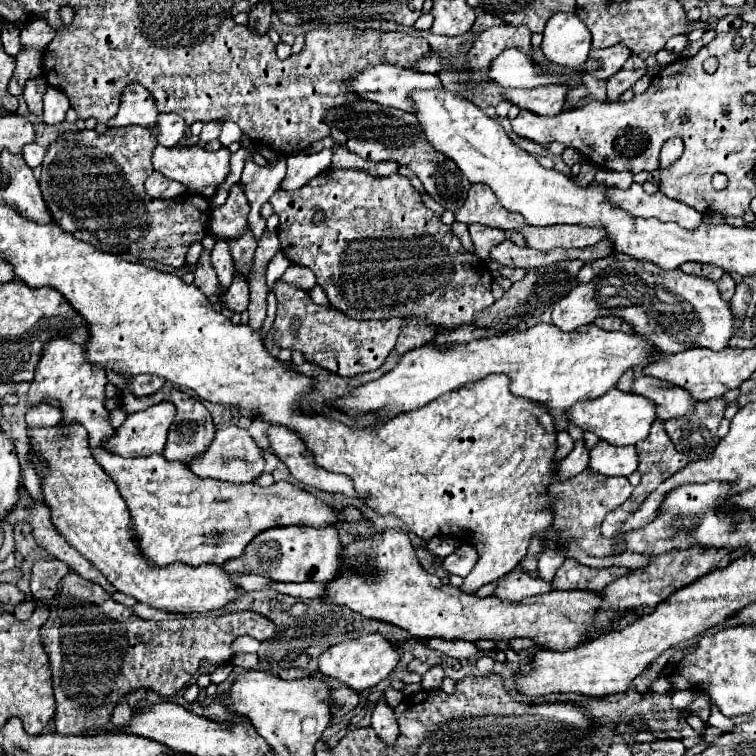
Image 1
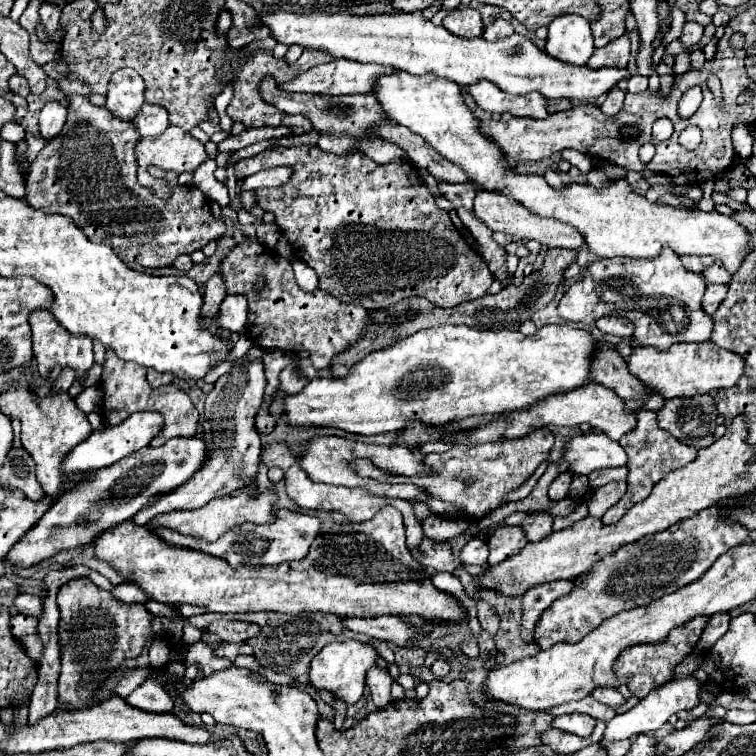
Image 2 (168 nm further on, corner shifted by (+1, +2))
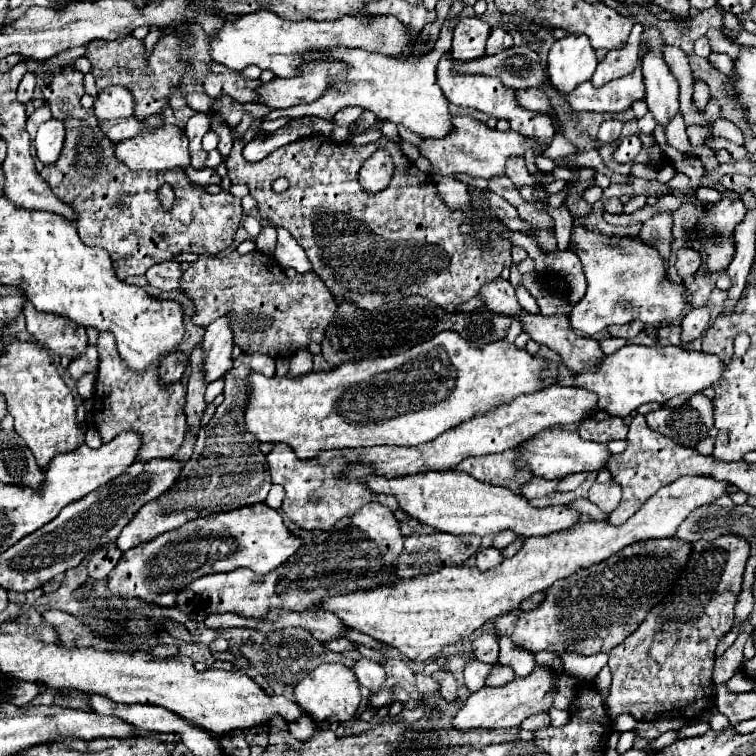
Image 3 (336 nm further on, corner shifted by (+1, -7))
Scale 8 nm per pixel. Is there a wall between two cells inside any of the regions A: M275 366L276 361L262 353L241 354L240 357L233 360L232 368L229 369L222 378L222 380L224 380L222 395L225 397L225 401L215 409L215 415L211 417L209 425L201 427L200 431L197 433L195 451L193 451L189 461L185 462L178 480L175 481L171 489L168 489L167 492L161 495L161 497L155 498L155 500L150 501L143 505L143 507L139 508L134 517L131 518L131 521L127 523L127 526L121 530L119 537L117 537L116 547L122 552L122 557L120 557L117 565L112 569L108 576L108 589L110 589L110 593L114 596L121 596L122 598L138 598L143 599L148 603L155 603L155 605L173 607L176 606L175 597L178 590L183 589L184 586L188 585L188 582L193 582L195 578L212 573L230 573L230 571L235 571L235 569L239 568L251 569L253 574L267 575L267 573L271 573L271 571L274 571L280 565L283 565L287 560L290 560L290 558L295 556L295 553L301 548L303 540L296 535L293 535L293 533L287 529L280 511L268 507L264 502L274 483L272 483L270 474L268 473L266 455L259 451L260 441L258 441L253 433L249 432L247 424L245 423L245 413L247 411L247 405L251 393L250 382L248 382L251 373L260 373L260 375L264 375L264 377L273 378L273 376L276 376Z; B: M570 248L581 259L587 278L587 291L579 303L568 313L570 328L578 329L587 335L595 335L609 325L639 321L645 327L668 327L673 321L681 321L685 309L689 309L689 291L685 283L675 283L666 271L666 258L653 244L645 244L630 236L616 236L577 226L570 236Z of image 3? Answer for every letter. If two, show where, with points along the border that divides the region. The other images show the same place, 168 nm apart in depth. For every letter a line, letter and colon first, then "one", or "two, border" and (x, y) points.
A: two, border (263, 502), (254, 502), (238, 508), (192, 518), (176, 528), (162, 532), (122, 552)
B: one

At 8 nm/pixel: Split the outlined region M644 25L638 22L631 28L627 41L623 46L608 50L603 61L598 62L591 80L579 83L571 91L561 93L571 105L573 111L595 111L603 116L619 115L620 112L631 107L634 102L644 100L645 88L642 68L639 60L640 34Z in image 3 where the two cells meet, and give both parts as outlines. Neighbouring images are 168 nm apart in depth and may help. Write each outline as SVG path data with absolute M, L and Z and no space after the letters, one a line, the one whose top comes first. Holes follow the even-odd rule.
M638 22L631 28L627 41L623 46L608 50L603 61L598 62L596 71L591 77L591 83L595 87L601 87L604 83L618 77L624 77L633 73L639 60L640 34L643 32L644 25Z
M638 64L633 73L612 79L601 87L595 87L591 80L588 80L561 94L573 111L595 111L603 116L619 115L634 102L644 100L645 88L642 78L642 68Z

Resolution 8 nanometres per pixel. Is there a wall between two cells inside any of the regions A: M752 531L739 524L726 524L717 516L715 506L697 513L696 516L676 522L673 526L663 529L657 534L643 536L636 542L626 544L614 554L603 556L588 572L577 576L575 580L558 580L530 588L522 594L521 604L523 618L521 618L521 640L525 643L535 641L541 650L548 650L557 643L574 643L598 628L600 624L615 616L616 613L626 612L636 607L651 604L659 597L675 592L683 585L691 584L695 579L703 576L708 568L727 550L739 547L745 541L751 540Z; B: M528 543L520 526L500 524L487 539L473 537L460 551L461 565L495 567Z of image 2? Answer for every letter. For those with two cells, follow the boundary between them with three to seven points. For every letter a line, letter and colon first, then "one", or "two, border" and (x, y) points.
A: two, border (574, 581), (568, 592), (557, 597), (539, 615), (534, 623), (534, 640)
B: two, border (486, 540), (489, 551), (487, 563), (489, 565)

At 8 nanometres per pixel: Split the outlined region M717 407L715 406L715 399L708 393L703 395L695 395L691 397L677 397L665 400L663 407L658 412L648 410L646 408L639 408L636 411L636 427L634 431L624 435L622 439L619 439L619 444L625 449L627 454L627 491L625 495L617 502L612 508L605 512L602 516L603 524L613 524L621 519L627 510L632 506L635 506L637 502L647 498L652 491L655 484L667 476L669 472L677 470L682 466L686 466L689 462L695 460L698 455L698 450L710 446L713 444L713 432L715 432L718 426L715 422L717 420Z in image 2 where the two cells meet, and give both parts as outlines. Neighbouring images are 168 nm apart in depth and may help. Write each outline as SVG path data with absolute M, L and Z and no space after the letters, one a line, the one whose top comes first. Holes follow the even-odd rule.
M708 393L665 400L656 415L659 428L689 447L701 450L714 442L718 414L715 399Z
M643 407L636 411L636 427L634 431L619 439L619 444L625 449L628 457L627 491L619 502L602 516L600 520L602 520L603 524L618 522L629 508L647 498L655 484L658 484L664 476L677 470L677 468L686 466L689 462L695 460L698 455L698 448L689 447L689 445L679 442L669 432L659 428L656 412Z

